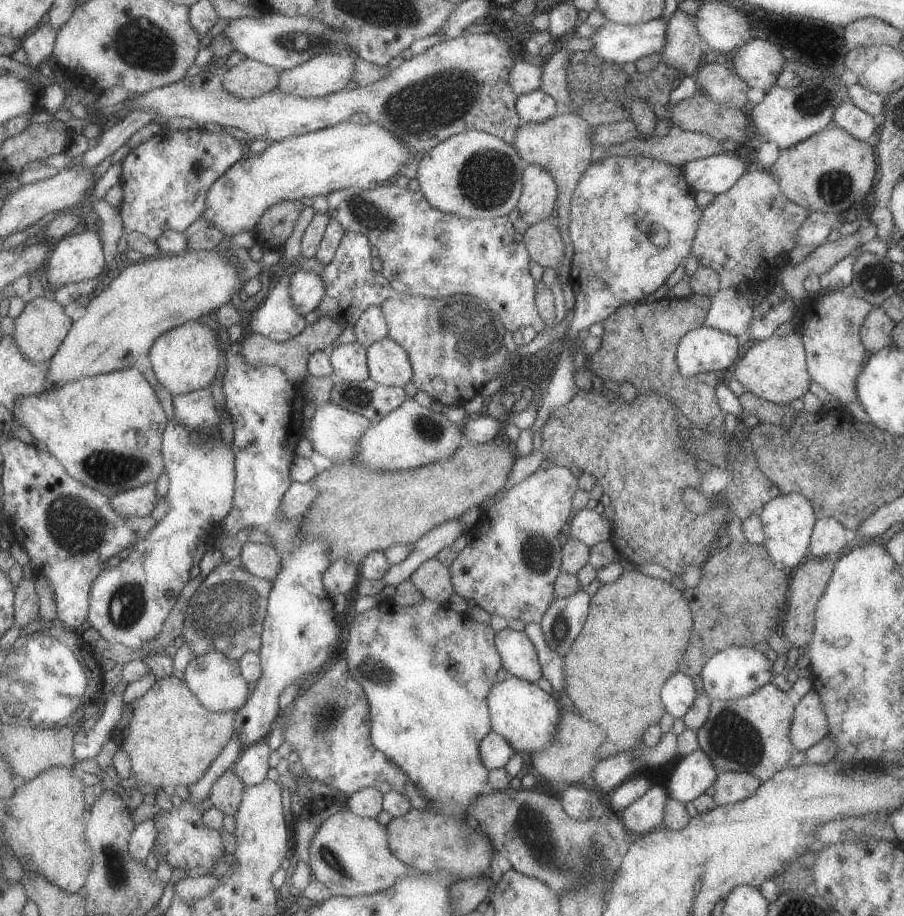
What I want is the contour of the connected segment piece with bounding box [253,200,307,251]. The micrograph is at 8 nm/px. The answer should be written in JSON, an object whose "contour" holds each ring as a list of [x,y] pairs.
{"contour":[[[302,200],[281,201],[266,208],[253,230],[260,246],[280,251],[306,203]]]}

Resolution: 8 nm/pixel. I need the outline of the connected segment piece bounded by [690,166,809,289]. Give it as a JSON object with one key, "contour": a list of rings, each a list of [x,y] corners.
{"contour":[[[759,166],[746,169],[737,182],[733,183],[733,186],[715,195],[713,202],[702,211],[690,252],[698,260],[699,265],[708,266],[718,274],[721,289],[736,288],[743,280],[749,286],[751,280],[755,278],[754,270],[762,270],[766,279],[773,276],[777,270],[773,265],[775,256],[780,252],[787,253],[794,247],[794,234],[808,214],[809,211],[791,202],[781,192],[777,181],[767,169]]]}

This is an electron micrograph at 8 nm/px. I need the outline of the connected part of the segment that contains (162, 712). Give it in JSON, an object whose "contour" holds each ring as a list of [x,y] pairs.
{"contour":[[[170,674],[160,679],[155,678],[151,688],[139,699],[123,706],[115,739],[128,754],[130,769],[137,783],[173,791],[176,787],[188,787],[197,782],[233,734],[234,711],[218,713],[207,710],[189,690],[184,679],[177,679]]]}

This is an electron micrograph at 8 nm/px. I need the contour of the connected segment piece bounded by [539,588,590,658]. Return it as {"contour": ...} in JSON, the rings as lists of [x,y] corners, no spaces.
{"contour":[[[580,588],[568,597],[555,597],[540,620],[540,627],[549,647],[563,658],[577,638],[588,615],[590,597]]]}

